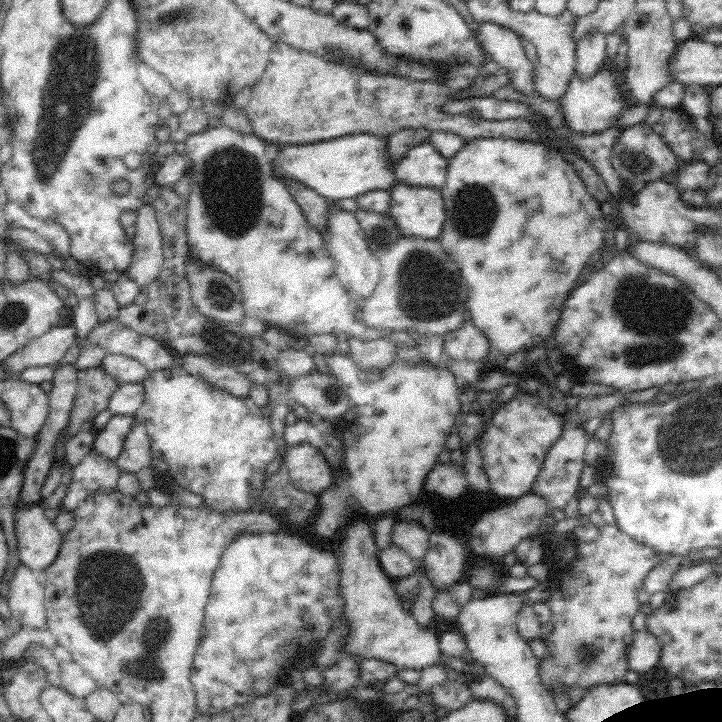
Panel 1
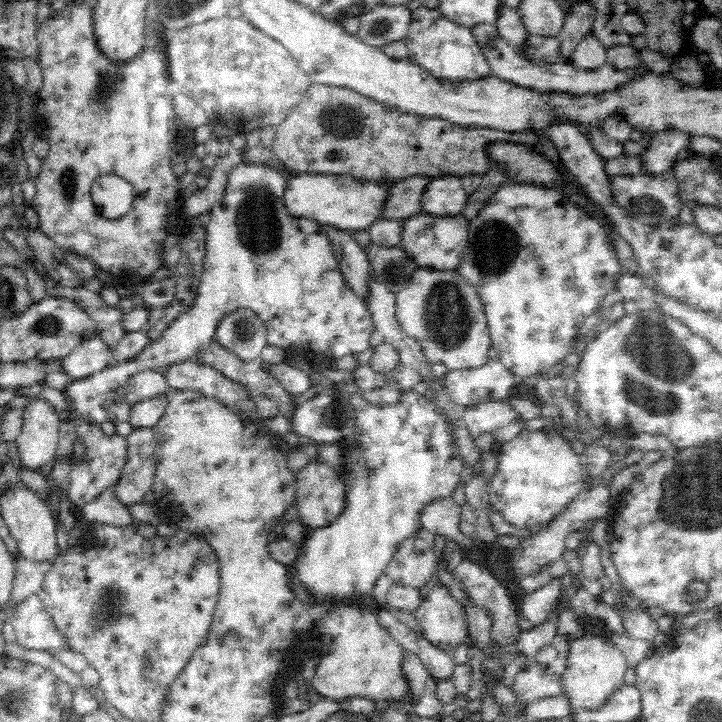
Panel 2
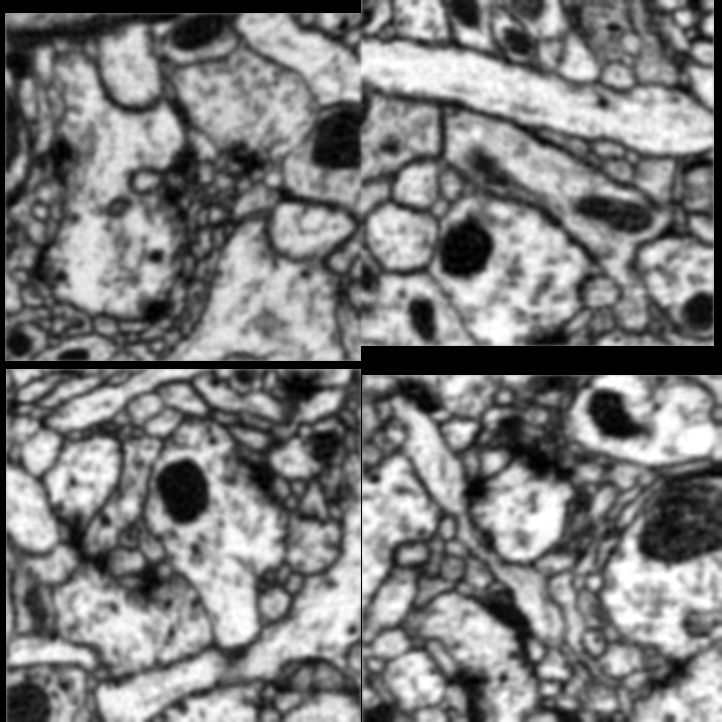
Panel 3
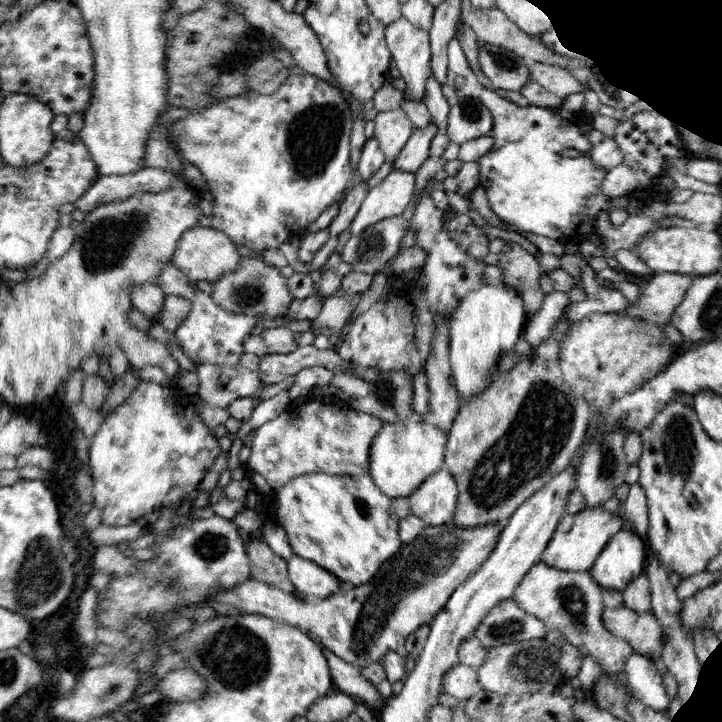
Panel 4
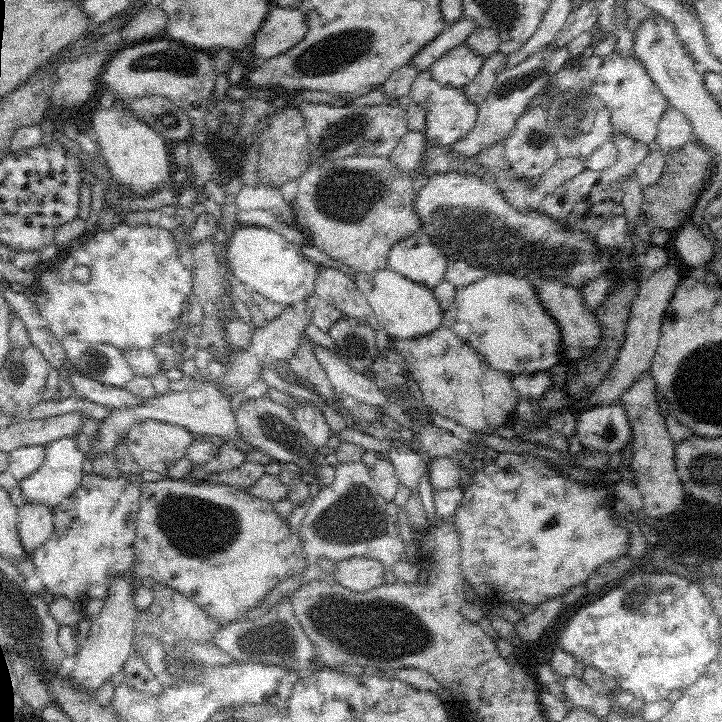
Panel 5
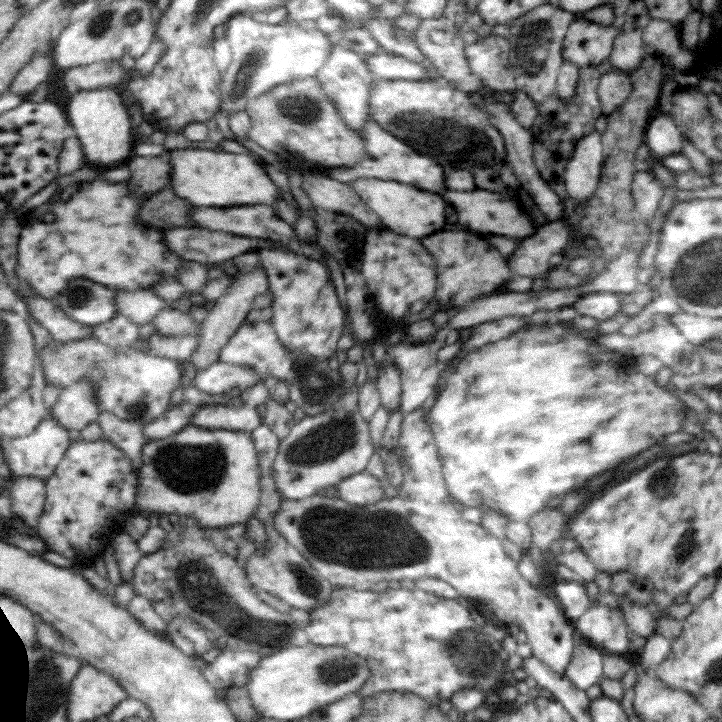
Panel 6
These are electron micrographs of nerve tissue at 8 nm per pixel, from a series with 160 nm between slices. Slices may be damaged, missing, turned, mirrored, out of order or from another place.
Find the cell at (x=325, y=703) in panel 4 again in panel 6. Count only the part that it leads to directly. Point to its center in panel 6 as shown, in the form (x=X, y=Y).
(x=663, y=137)

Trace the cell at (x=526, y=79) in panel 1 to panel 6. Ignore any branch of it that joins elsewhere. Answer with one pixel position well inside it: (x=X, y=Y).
(x=712, y=251)

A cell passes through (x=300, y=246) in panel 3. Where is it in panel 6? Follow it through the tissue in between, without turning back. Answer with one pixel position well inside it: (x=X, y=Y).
(x=208, y=178)

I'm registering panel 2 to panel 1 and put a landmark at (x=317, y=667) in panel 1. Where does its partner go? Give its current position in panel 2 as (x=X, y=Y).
(x=313, y=692)

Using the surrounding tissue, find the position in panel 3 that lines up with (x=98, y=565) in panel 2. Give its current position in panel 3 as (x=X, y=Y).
(x=101, y=577)

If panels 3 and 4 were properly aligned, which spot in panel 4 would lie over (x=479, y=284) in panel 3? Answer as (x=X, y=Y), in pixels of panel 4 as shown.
(x=335, y=505)

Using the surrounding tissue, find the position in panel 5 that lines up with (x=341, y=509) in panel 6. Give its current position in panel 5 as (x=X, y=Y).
(x=349, y=593)

